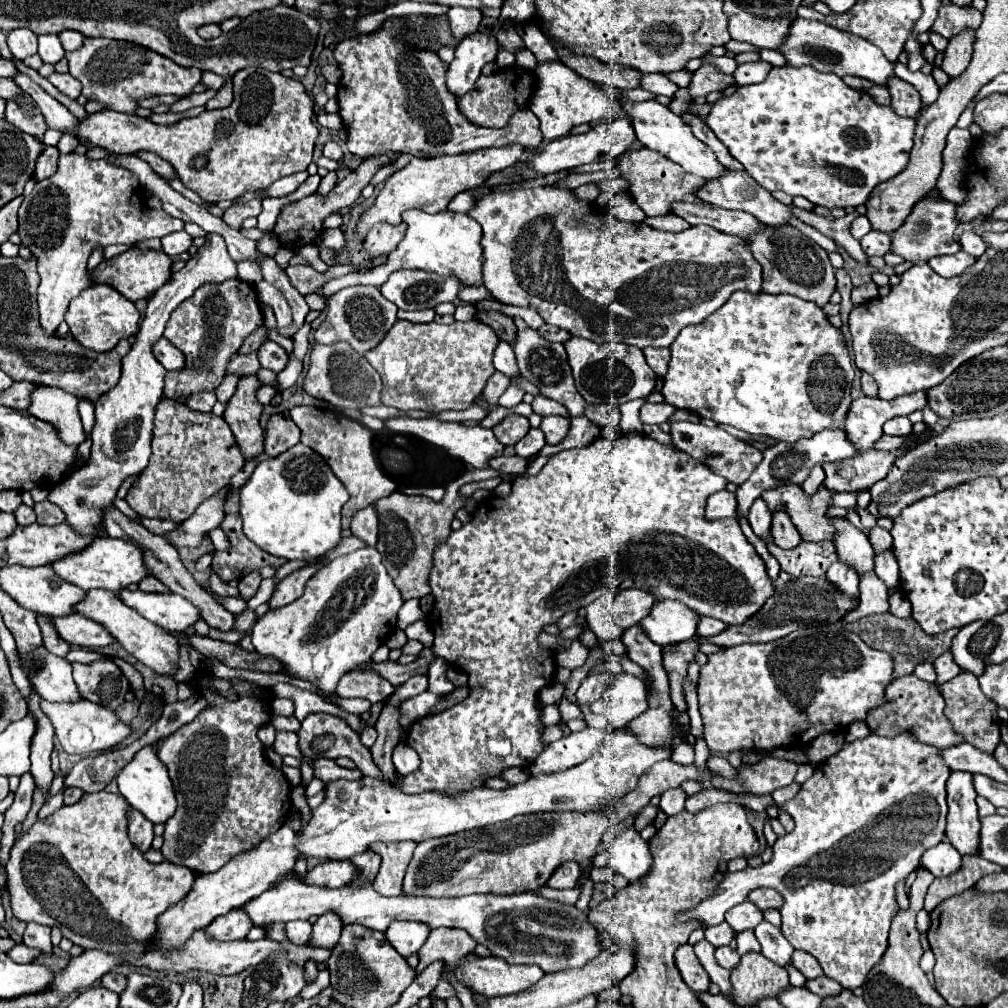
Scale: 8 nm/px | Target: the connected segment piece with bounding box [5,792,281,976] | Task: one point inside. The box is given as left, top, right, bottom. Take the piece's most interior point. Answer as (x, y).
(74, 870)

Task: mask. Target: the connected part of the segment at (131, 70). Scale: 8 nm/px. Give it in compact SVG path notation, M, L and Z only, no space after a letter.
M85 38L83 46L65 54L71 76L77 78L83 86L83 96L89 100L103 102L107 108L133 114L137 110L139 98L159 96L159 94L175 94L179 98L191 94L193 86L201 82L199 68L183 68L167 60L165 56L151 52L139 44L109 40L109 38Z

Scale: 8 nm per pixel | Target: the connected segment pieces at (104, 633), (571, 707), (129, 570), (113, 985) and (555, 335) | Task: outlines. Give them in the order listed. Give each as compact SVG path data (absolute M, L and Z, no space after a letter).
M81 614L55 618L53 622L59 636L69 644L87 646L87 648L103 648L115 642L115 638L109 634L105 626L95 624L95 620L89 620Z
M565 698L561 700L561 704L559 704L559 710L561 710L561 716L563 716L564 721L571 720L571 718L583 718L581 710L577 708L577 704L569 704Z
M99 536L93 540L91 546L87 546L85 550L65 556L63 560L57 560L51 564L53 570L67 582L83 588L83 590L93 590L93 588L105 588L111 592L123 590L129 584L139 584L139 580L151 576L151 572L145 568L143 562L143 550L137 548L131 542L123 542L117 538L109 538L109 536Z
M107 972L107 976L101 978L101 984L109 990L113 990L115 994L121 994L123 988L127 986L127 976L123 974L117 974L117 972Z
M545 324L543 328L539 328L539 334L551 342L567 342L571 338L571 334L567 330L561 330L561 328L555 328L555 326L549 326Z

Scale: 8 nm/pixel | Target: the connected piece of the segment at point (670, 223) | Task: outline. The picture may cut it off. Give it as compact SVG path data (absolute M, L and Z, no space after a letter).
M667 214L667 216L657 216L657 218L645 218L645 224L657 228L657 230L665 230L665 232L683 232L689 228L689 224L675 216L675 214Z

